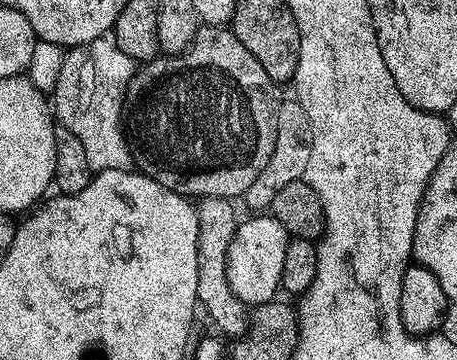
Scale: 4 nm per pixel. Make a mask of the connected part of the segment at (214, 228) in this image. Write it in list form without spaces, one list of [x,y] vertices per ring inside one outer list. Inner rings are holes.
[[[205,196],[198,201],[199,214],[199,265],[197,266],[197,294],[199,304],[207,316],[224,332],[224,337],[243,338],[249,327],[249,308],[233,294],[227,277],[227,251],[237,227],[235,208],[230,199],[221,196]]]

